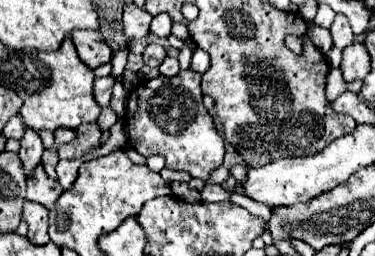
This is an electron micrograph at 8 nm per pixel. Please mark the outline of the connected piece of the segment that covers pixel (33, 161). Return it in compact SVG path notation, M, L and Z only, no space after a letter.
M26 127L26 133L24 133L24 137L22 137L20 143L22 143L22 147L20 147L18 155L20 155L20 161L24 165L26 177L30 177L32 169L36 165L40 165L40 157L42 157L44 145L42 145L42 139L32 129L28 129L28 127Z

